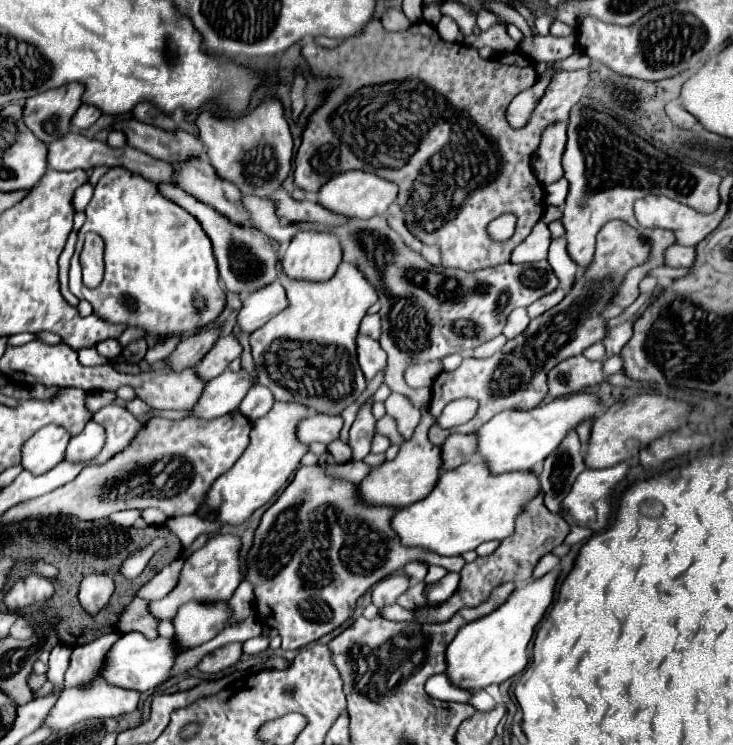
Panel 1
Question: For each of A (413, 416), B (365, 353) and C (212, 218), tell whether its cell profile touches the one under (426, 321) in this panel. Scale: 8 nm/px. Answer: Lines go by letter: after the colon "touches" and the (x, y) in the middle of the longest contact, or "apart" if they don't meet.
A: touches (406, 396)
B: touches (385, 353)
C: touches (267, 234)

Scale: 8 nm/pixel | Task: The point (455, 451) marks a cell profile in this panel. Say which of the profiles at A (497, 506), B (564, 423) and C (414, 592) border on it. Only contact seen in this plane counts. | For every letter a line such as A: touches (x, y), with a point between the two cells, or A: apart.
A: touches (457, 466)
B: touches (476, 444)
C: apart

